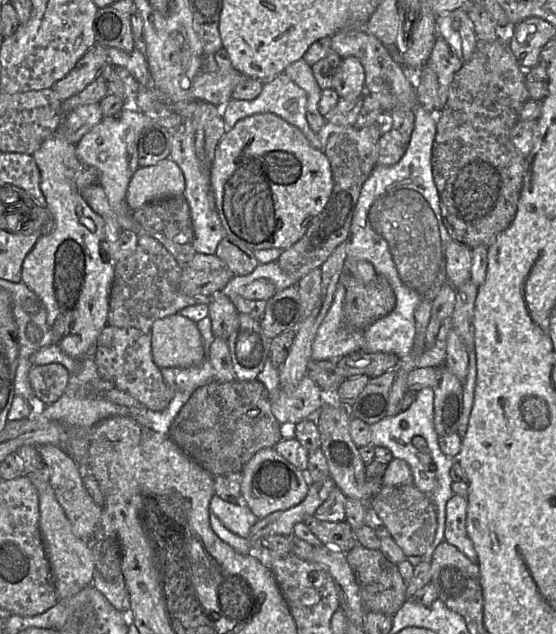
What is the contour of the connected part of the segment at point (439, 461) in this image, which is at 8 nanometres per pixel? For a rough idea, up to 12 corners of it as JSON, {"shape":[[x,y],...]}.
{"shape":[[434,391],[370,425],[371,444],[404,460],[437,508],[445,541],[450,470],[434,429]]}

